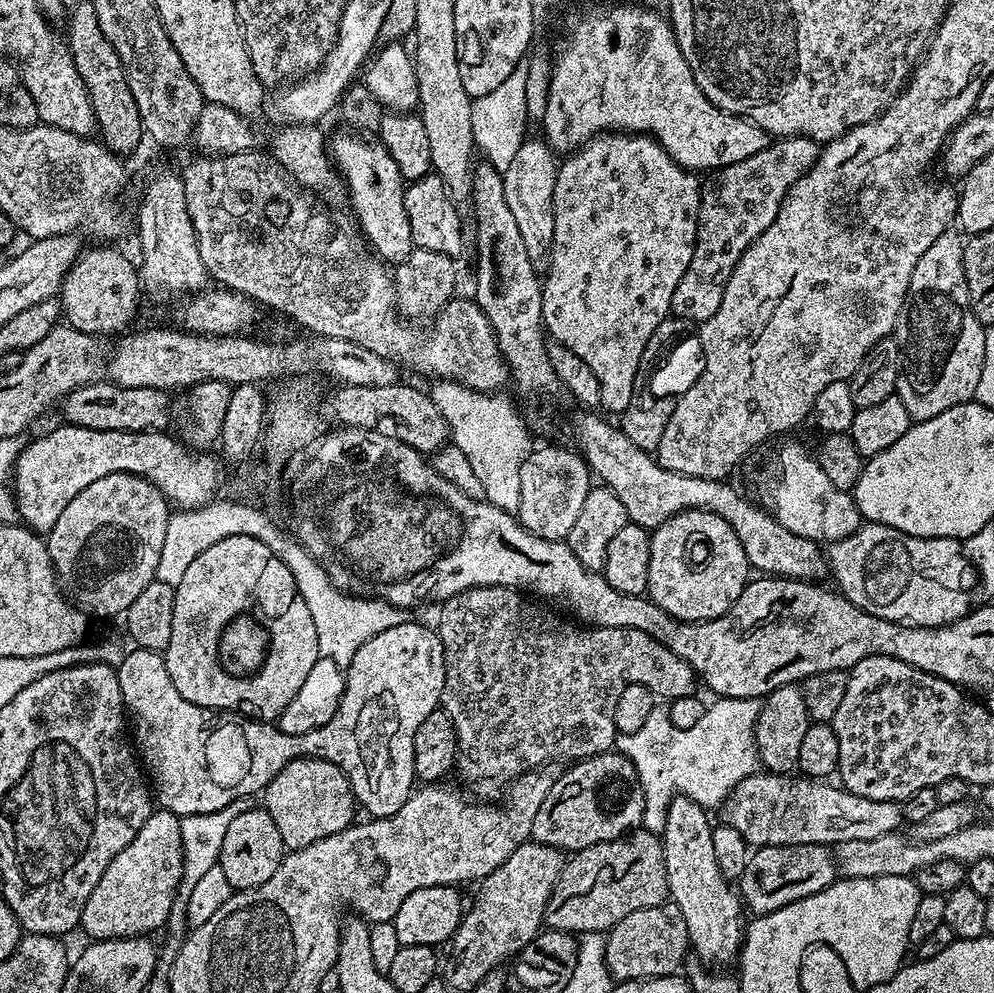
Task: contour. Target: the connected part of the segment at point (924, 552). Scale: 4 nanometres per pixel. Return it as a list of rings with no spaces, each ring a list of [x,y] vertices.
[[[865,523],[859,532],[855,532],[852,536],[847,536],[841,540],[833,540],[827,545],[826,559],[828,562],[828,571],[831,579],[836,579],[835,587],[840,595],[850,601],[854,606],[858,606],[862,610],[866,610],[866,614],[874,614],[874,618],[886,618],[895,624],[909,624],[915,628],[937,628],[943,624],[952,624],[955,620],[961,620],[962,617],[968,615],[970,611],[970,603],[968,604],[968,591],[975,584],[978,584],[978,573],[972,567],[972,563],[968,561],[964,554],[961,541],[951,540],[950,538],[922,538],[921,536],[911,536],[902,530],[894,530],[885,524]]]

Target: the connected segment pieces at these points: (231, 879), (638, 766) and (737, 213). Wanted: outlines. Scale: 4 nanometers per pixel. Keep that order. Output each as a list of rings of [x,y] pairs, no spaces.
[[[257,806],[246,814],[239,815],[227,827],[218,863],[219,875],[229,889],[257,888],[262,886],[262,882],[274,878],[274,870],[278,870],[285,855],[282,834],[278,834],[274,818],[270,818],[270,814],[262,806]]]
[[[729,696],[716,698],[713,699],[713,701],[713,704],[709,703],[707,707],[705,707],[702,718],[698,718],[698,722],[695,726],[690,726],[689,728],[679,728],[678,726],[674,726],[670,722],[667,711],[665,711],[663,707],[657,706],[654,710],[650,710],[650,718],[646,718],[645,724],[643,724],[638,730],[634,730],[634,734],[630,734],[629,736],[617,735],[616,743],[614,745],[615,751],[623,754],[634,766],[634,770],[638,770],[638,782],[642,782],[642,798],[644,799],[643,831],[654,832],[657,834],[663,833],[664,827],[666,826],[668,807],[670,806],[673,797],[677,794],[689,796],[691,800],[698,802],[706,810],[713,810],[712,808],[719,809],[724,801],[727,800],[733,788],[738,787],[746,777],[756,775],[758,771],[758,757],[756,754],[756,723],[758,722],[761,701],[759,699],[739,700],[738,698],[730,698]]]
[[[789,136],[773,139],[758,154],[750,154],[750,158],[742,158],[742,162],[728,164],[725,168],[715,169],[703,181],[700,190],[700,209],[696,223],[696,245],[690,258],[690,266],[686,266],[686,274],[674,286],[671,315],[681,322],[693,320],[696,326],[705,320],[714,318],[718,306],[722,306],[722,294],[726,290],[726,282],[730,282],[730,274],[734,274],[734,266],[740,255],[747,250],[774,222],[786,194],[812,168],[812,164],[820,156],[821,145],[807,136]]]

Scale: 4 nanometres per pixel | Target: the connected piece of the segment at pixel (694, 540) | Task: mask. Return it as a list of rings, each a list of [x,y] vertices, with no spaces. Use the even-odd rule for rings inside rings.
[[[688,508],[651,529],[647,597],[676,620],[717,620],[734,606],[750,579],[750,565],[738,534],[718,514]]]

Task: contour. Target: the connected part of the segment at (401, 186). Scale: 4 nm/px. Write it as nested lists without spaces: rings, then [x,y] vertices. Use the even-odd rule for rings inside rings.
[[[351,130],[343,131],[338,133],[333,140],[331,137],[330,159],[335,171],[342,177],[343,183],[344,180],[348,183],[348,200],[352,203],[352,212],[356,215],[361,230],[368,238],[368,240],[366,239],[367,247],[385,265],[401,264],[412,253],[414,247],[410,234],[410,218],[406,218],[406,202],[404,201],[406,182],[402,178],[402,174],[398,174],[398,166],[394,163],[394,158],[390,158],[388,151],[379,142],[372,138],[365,138]]]

